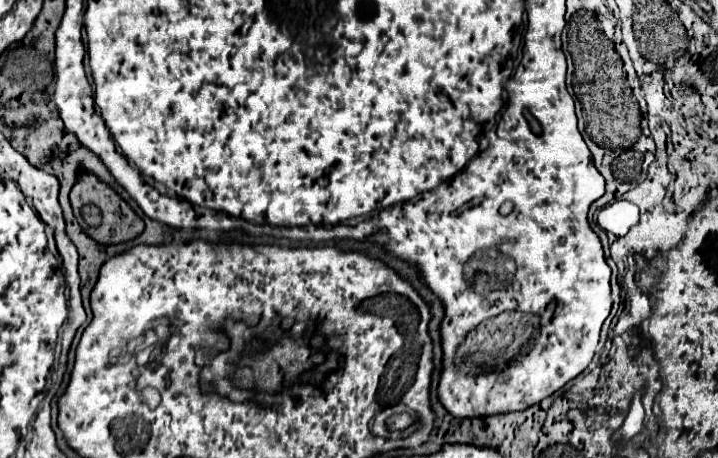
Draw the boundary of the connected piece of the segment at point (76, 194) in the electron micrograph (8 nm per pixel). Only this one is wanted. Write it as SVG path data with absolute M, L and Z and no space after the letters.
M83 175L83 179L79 179L75 183L75 187L71 189L71 207L73 207L75 215L79 215L81 205L85 205L85 203L97 205L101 209L101 215L103 215L101 227L87 227L87 225L83 225L85 233L91 239L95 239L97 243L101 243L101 245L117 245L117 243L125 243L125 241L131 241L137 235L141 235L143 221L133 213L133 209L109 185L105 185L99 179L95 179L95 175Z

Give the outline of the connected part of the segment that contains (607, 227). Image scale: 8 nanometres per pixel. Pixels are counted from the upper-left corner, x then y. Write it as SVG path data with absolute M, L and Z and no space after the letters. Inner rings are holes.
M613 201L599 211L597 223L605 233L611 233L615 237L623 237L623 235L627 235L627 231L631 227L637 225L637 217L639 217L639 209L633 203Z

